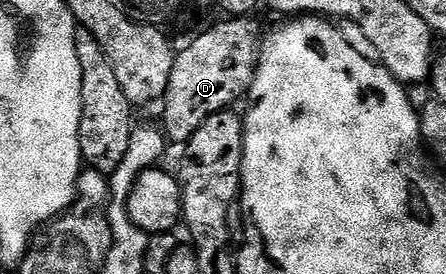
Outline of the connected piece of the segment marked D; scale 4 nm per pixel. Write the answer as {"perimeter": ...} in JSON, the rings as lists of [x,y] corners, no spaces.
{"perimeter":[[[223,17],[223,22],[207,28],[203,34],[198,34],[183,50],[179,49],[174,55],[172,64],[172,76],[168,76],[168,88],[166,95],[160,100],[162,106],[161,129],[171,143],[179,142],[185,144],[190,141],[191,136],[212,116],[221,110],[231,109],[237,98],[245,99],[250,93],[250,85],[254,74],[258,70],[258,55],[264,41],[264,30],[261,30],[254,18],[247,17]]]}

